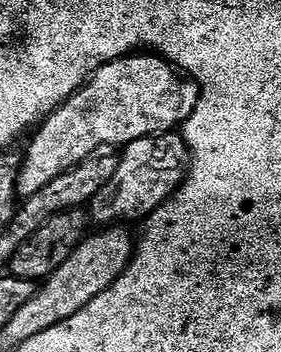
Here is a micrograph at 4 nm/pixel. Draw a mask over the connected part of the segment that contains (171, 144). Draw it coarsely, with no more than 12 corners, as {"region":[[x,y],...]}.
{"region":[[175,130],[125,144],[91,222],[151,215],[183,183]]}

